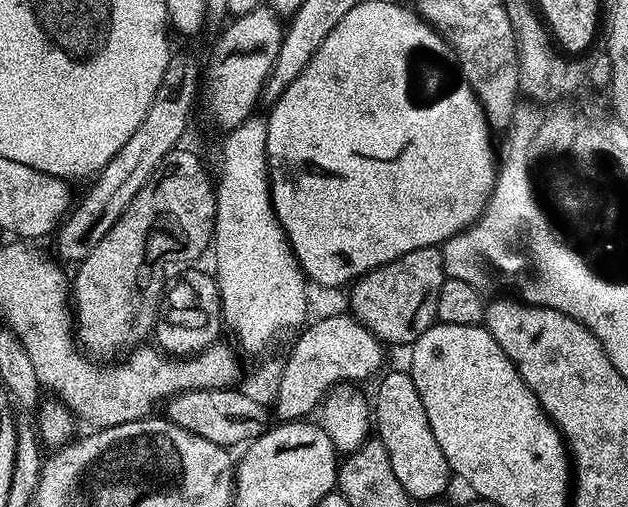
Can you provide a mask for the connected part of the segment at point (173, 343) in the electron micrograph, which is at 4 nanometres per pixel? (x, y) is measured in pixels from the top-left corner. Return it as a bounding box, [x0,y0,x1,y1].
[155,267,221,359]

